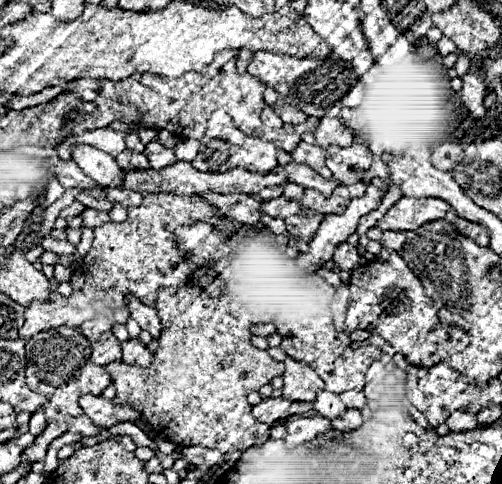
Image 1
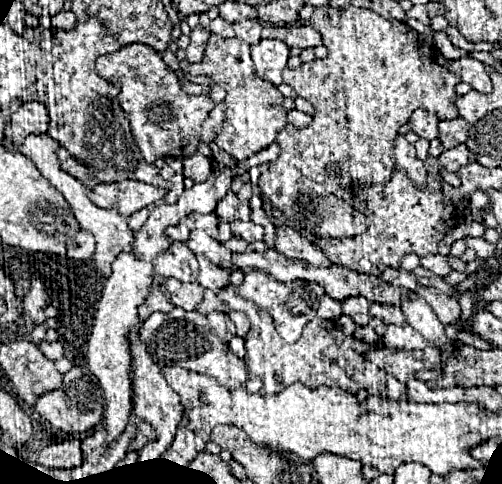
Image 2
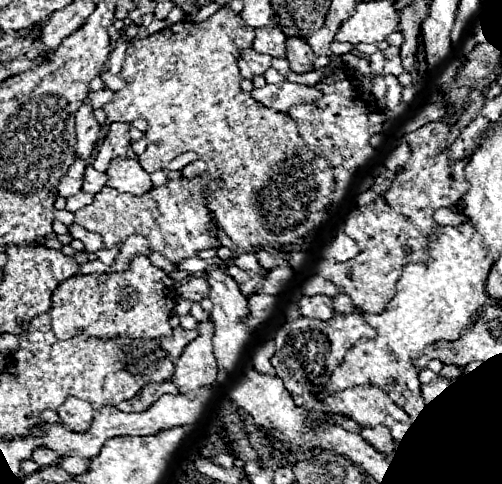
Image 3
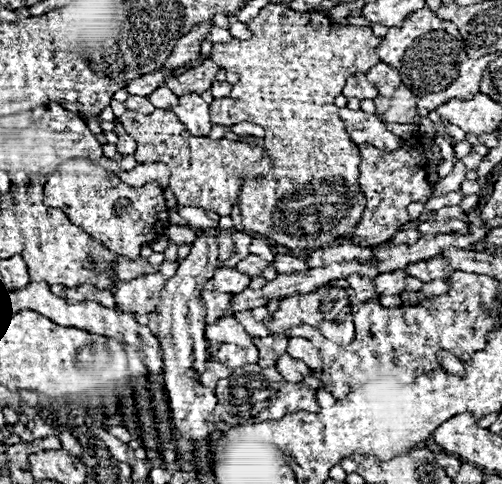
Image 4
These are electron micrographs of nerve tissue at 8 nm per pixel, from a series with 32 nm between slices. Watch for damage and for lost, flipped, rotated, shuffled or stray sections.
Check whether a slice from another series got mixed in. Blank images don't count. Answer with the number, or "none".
none

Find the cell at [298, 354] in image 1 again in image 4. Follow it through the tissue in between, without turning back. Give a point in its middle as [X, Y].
[209, 173]

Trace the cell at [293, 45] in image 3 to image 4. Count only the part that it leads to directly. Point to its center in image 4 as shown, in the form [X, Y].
[404, 109]

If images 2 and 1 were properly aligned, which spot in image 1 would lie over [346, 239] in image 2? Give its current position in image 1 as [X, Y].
[186, 222]

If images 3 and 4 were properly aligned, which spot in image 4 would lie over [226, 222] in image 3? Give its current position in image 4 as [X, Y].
[246, 201]

